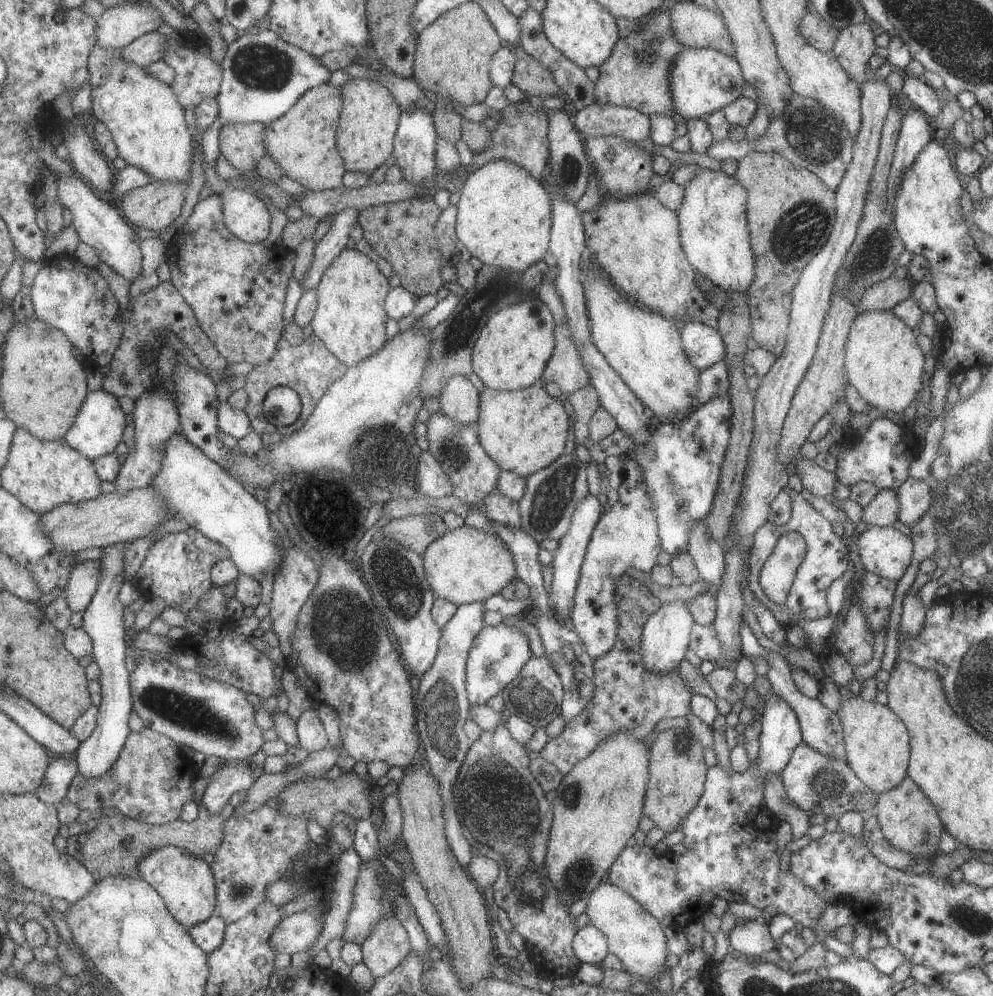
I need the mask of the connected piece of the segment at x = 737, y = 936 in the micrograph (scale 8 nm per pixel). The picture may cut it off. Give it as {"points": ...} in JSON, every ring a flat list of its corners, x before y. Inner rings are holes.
{"points":[[761,919,736,920,728,932,729,948,750,957,773,957,774,942]]}

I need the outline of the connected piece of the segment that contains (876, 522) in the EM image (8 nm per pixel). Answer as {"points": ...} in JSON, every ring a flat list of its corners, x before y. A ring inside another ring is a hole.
{"points":[[878,489,871,502,862,508,861,521,871,524,871,527,891,527,898,520,899,509,895,491]]}

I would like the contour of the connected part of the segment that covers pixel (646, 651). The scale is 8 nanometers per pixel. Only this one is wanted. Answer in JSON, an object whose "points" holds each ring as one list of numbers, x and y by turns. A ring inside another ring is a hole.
{"points":[[667,601,645,621,640,638,640,659,645,670,654,673,667,673,678,667,683,660,690,641,690,628,694,623,683,601]]}

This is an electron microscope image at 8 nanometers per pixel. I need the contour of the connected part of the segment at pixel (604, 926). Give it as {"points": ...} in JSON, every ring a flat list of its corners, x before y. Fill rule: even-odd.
{"points":[[601,882,589,893,584,913,590,924,605,935,608,952,621,961,624,970,635,980,661,978,661,972,668,968,665,961,669,955,664,928,627,892,609,882]]}

